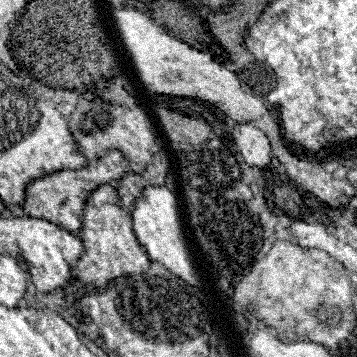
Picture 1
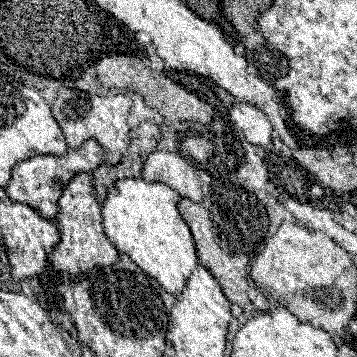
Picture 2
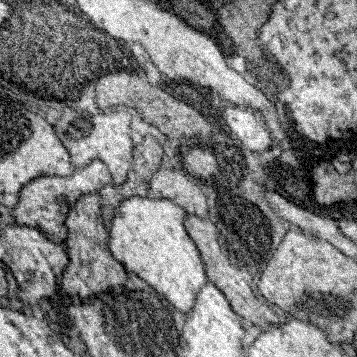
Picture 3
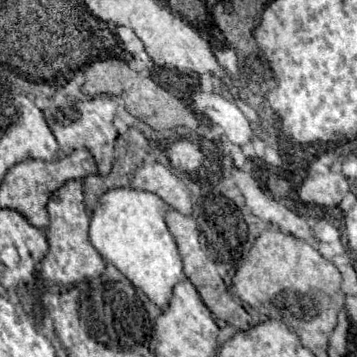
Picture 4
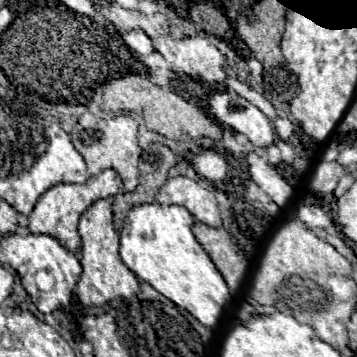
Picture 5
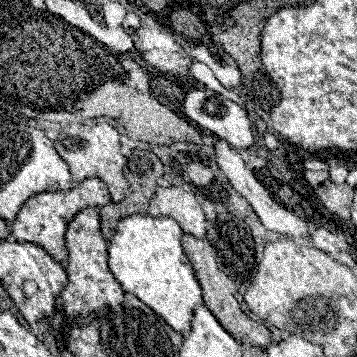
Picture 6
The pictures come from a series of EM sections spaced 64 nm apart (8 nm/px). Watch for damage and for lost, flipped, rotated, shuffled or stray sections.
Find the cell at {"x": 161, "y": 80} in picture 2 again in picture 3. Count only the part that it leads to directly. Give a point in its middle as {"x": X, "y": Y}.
{"x": 117, "y": 90}

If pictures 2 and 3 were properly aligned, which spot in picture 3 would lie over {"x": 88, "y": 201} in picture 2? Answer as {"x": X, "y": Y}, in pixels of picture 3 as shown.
{"x": 94, "y": 220}

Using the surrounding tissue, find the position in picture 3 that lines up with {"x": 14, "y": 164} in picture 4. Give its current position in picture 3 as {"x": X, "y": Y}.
{"x": 30, "y": 182}

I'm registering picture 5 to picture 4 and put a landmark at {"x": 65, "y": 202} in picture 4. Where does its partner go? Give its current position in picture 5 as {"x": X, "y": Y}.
{"x": 94, "y": 221}

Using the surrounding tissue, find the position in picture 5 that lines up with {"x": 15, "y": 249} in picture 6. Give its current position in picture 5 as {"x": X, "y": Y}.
{"x": 31, "y": 242}

